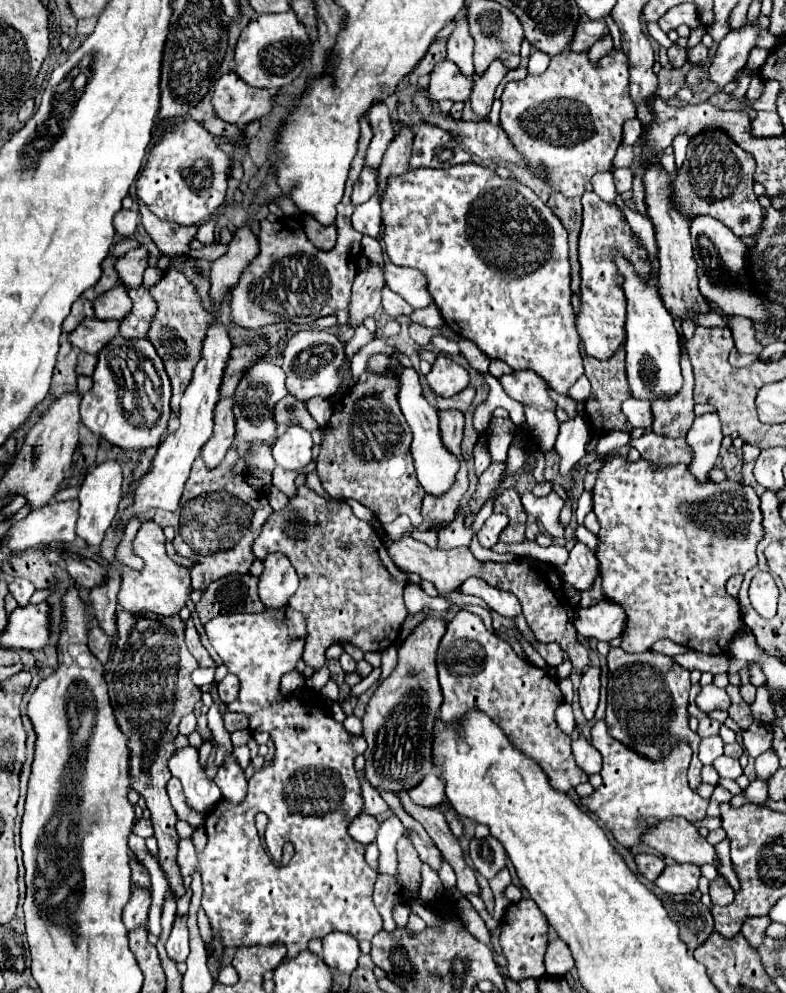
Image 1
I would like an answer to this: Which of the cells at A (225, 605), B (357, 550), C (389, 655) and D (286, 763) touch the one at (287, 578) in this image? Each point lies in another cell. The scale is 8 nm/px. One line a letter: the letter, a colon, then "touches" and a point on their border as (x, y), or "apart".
A: touches (258, 595)
B: touches (292, 565)
C: apart
D: touches (277, 608)

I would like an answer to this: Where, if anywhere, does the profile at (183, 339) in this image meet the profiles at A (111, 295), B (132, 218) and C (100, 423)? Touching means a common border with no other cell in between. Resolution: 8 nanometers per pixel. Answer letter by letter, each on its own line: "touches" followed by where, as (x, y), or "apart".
A: apart
B: apart
C: touches (165, 370)

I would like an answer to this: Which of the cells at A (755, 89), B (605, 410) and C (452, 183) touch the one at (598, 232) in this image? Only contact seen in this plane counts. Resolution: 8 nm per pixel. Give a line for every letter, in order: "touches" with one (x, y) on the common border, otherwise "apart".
A: apart
B: touches (606, 358)
C: touches (575, 328)

